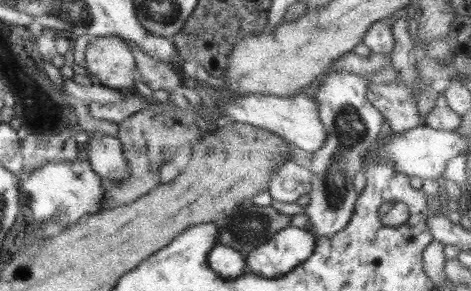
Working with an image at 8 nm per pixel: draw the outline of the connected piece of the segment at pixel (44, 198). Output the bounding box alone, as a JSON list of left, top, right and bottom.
[18,157,104,227]

